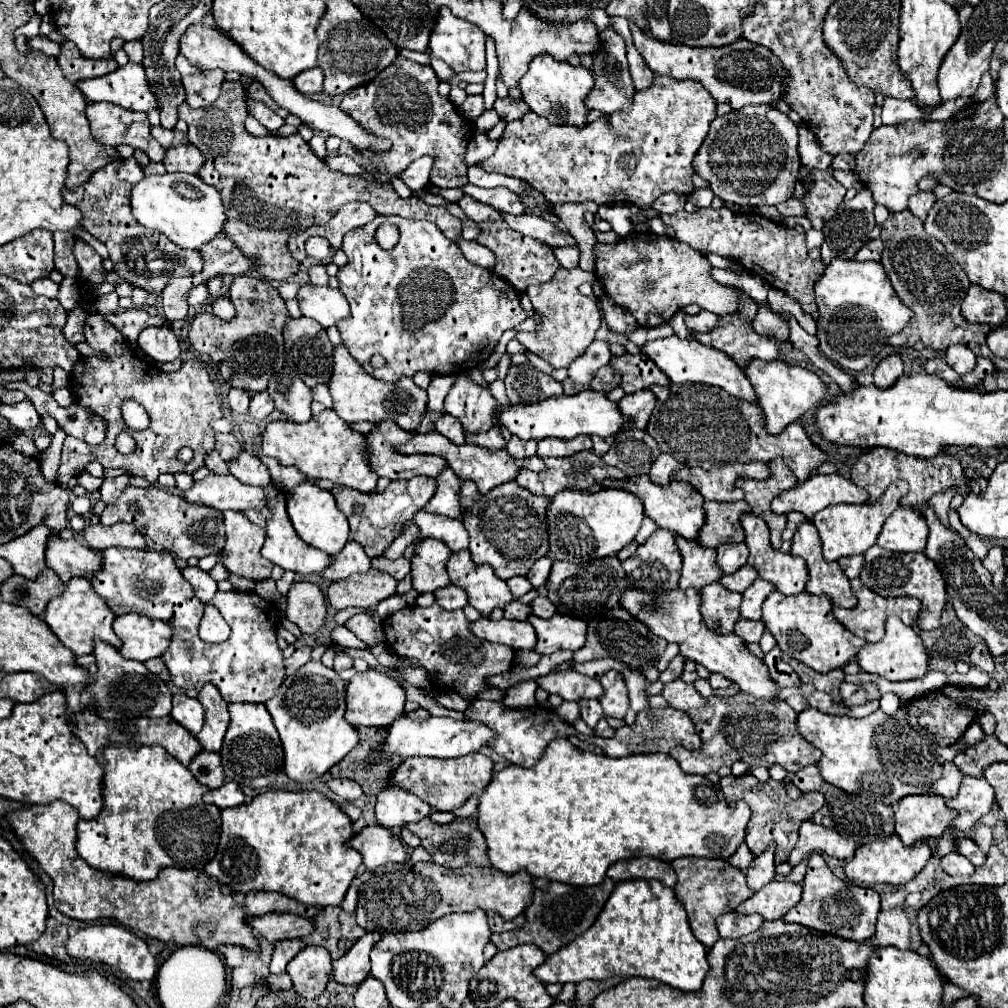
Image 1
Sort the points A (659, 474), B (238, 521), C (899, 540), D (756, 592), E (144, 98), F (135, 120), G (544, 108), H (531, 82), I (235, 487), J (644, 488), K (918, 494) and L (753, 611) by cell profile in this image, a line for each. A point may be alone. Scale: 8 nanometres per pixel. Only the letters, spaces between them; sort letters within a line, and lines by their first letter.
A
B
C
D L
E
F
G H
I
J
K

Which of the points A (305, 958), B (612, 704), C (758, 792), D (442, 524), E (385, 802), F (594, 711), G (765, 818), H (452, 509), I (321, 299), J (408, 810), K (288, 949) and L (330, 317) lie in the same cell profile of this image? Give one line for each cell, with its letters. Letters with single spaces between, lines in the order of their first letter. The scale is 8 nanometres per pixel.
A
B
C G
D
E J
F
H
I L
K

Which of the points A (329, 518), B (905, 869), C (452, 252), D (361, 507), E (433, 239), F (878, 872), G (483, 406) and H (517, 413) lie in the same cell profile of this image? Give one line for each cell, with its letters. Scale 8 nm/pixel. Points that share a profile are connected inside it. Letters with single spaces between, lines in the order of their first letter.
A
B F
C E
D
G
H

